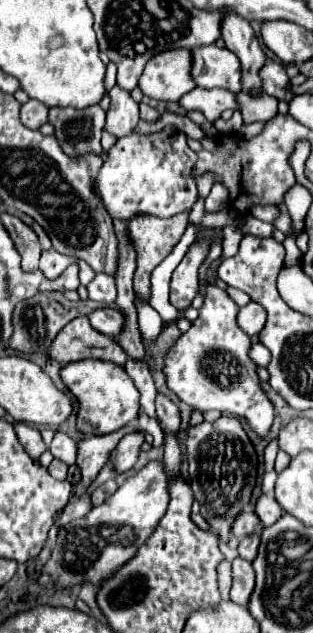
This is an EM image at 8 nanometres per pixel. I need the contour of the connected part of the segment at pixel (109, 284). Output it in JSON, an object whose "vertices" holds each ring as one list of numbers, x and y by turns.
{"vertices":[[98,273,94,281,88,285,88,297,102,305,110,305,116,299,116,283,112,277]]}

